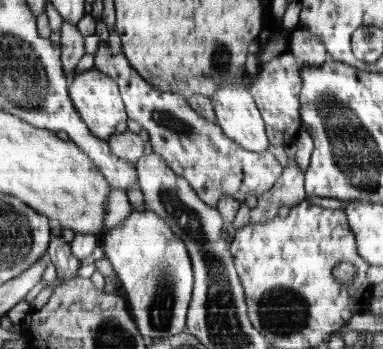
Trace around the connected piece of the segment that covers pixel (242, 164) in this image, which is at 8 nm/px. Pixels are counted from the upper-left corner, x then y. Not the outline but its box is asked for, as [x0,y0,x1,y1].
[92,40,285,208]

